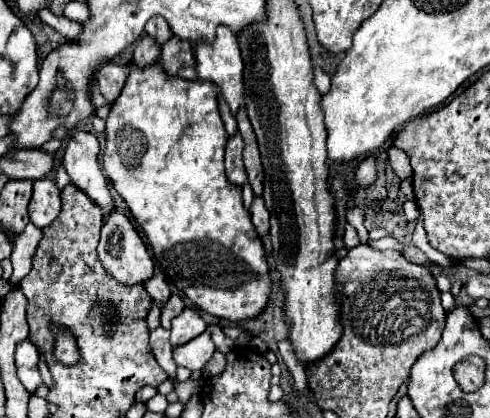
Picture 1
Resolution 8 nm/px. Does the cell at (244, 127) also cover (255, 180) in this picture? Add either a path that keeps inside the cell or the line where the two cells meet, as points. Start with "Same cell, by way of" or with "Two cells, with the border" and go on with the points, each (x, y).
Same cell, by way of (253, 180)

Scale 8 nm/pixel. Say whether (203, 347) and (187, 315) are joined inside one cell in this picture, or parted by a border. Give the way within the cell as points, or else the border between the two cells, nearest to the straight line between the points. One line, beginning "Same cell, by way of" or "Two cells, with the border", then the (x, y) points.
Two cells, with the border (173, 348), (185, 345), (188, 341), (191, 341), (194, 337), (201, 335), (207, 330)

